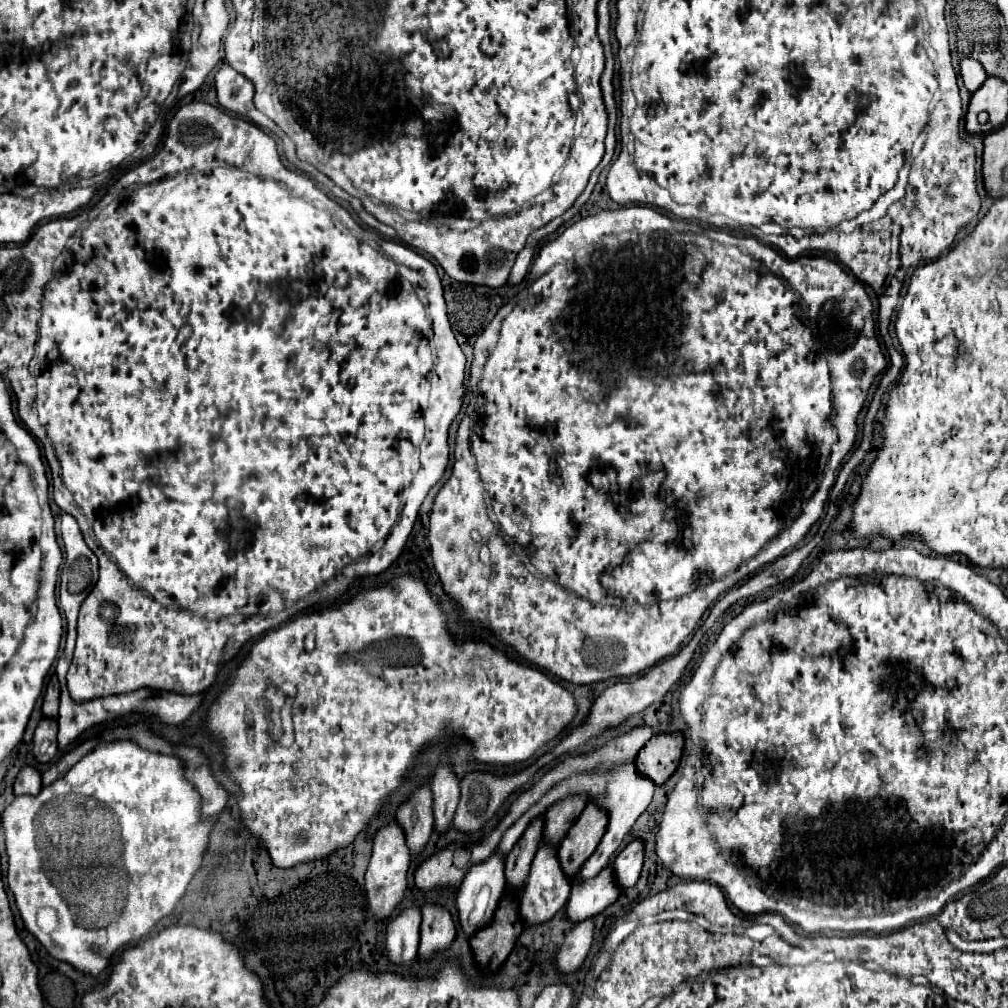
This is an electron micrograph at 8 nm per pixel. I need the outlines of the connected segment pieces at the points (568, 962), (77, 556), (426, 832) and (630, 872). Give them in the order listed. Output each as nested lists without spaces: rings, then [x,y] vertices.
[[[593,919],[575,925],[573,931],[567,933],[565,943],[555,955],[555,967],[563,977],[575,973],[583,965],[591,949],[591,941],[593,941]]]
[[[67,513],[61,515],[61,539],[63,539],[63,545],[65,545],[65,563],[63,563],[61,573],[59,573],[59,605],[61,605],[61,609],[65,611],[67,627],[69,627],[67,645],[65,645],[65,651],[63,651],[63,653],[67,653],[67,665],[71,665],[73,645],[75,645],[77,613],[79,613],[81,601],[85,601],[85,597],[91,593],[91,589],[93,589],[93,585],[95,585],[95,581],[97,581],[97,557],[95,557],[95,553],[85,545],[77,521],[75,521],[71,515],[67,515]]]
[[[423,785],[397,811],[397,821],[405,833],[405,841],[411,851],[411,859],[415,859],[419,853],[423,853],[423,849],[429,843],[429,837],[433,833],[433,809],[431,807],[433,807],[431,787]]]
[[[631,841],[613,861],[613,877],[619,889],[629,889],[637,883],[643,867],[643,841]]]

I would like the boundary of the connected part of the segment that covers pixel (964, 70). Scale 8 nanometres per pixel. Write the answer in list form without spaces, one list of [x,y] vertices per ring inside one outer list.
[[[963,59],[961,61],[961,79],[963,79],[967,91],[975,93],[985,83],[987,75],[985,75],[983,65],[979,65],[979,61],[975,61],[975,59]]]

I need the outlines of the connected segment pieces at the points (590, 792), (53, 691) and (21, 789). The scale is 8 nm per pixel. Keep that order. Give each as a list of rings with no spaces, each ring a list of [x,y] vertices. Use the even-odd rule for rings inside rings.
[[[623,765],[623,769],[615,769],[615,773],[603,773],[603,777],[571,777],[563,783],[559,783],[555,789],[551,789],[551,793],[547,793],[537,805],[533,805],[511,829],[507,829],[507,833],[503,835],[503,841],[499,843],[499,851],[501,851],[501,857],[507,857],[507,853],[513,849],[513,845],[519,841],[519,837],[523,835],[523,831],[529,827],[529,823],[533,819],[537,819],[541,815],[541,807],[549,807],[551,803],[557,803],[565,797],[571,797],[575,793],[583,793],[587,795],[587,799],[591,803],[597,803],[599,807],[603,807],[607,811],[607,831],[597,847],[597,851],[587,859],[587,865],[583,865],[583,881],[585,879],[591,879],[595,877],[599,871],[603,871],[609,863],[611,863],[611,857],[617,853],[623,837],[631,831],[631,827],[635,825],[637,817],[649,807],[649,803],[653,801],[653,791],[655,791],[655,785],[651,785],[651,781],[645,781],[645,777],[639,777],[635,765]]]
[[[53,675],[51,681],[47,683],[45,697],[43,697],[43,717],[55,719],[57,717],[57,707],[59,707],[59,681]]]
[[[25,767],[17,775],[15,795],[37,795],[41,791],[41,775],[35,767]]]

